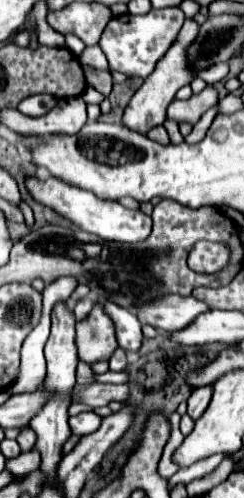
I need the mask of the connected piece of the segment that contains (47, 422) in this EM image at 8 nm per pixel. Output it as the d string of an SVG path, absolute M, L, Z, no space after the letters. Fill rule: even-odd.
M57 303L53 307L53 315L51 315L51 335L49 341L45 345L45 359L47 359L47 377L43 383L43 389L49 393L45 405L31 417L29 425L31 429L37 433L37 447L39 451L43 451L43 463L41 469L45 473L49 473L49 477L53 477L53 471L59 463L59 447L67 441L67 437L71 435L69 431L69 405L71 405L71 391L75 387L75 367L79 363L77 359L77 351L75 351L75 317L73 311L67 311L67 307L63 307L63 303Z

